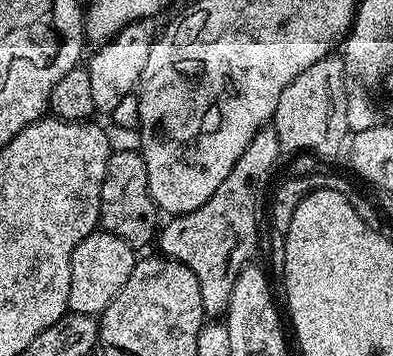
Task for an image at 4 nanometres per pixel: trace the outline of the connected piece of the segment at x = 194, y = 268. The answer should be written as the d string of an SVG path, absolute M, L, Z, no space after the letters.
M271 129L260 131L246 145L246 153L238 157L234 169L230 169L230 177L214 189L214 197L206 201L198 209L185 215L174 215L167 220L168 224L161 226L158 231L159 254L171 257L186 265L194 277L198 277L198 285L202 289L202 305L204 314L208 317L220 317L227 312L230 293L234 293L234 281L238 281L241 271L253 262L252 254L256 251L256 198L260 195L260 183L264 183L272 175L276 162L282 158L278 133Z

